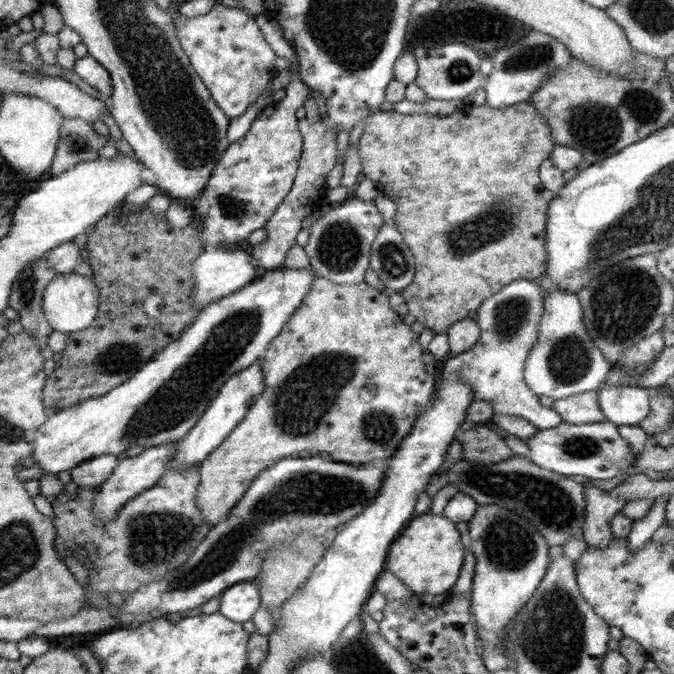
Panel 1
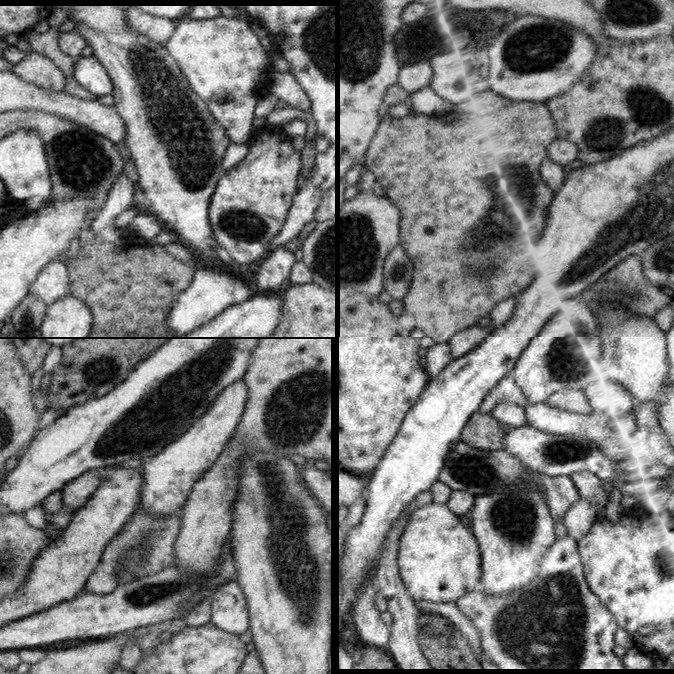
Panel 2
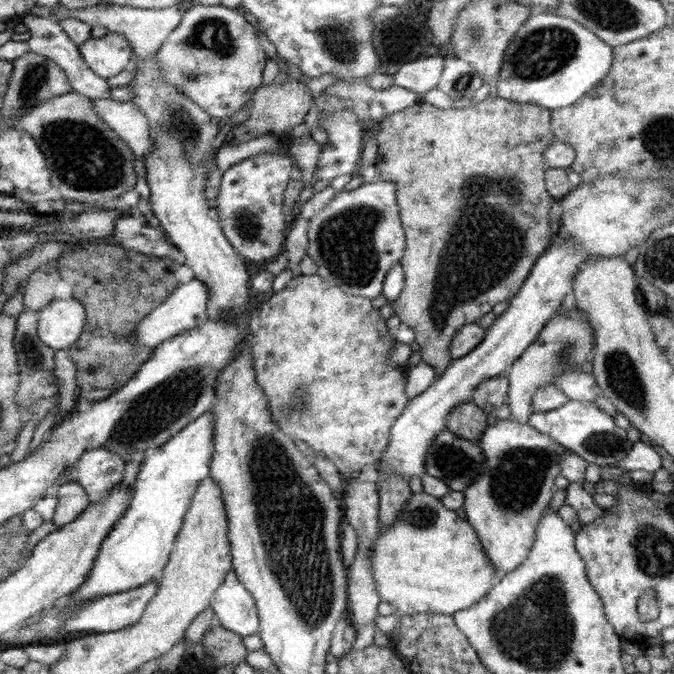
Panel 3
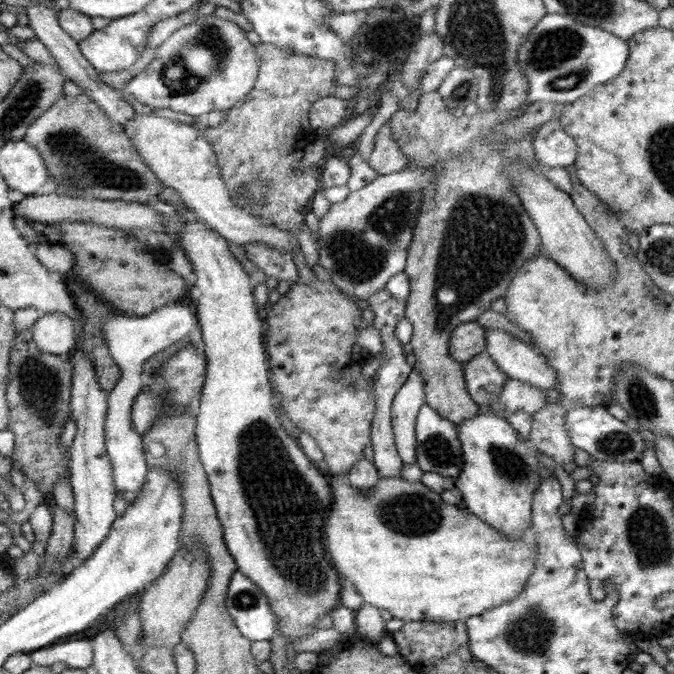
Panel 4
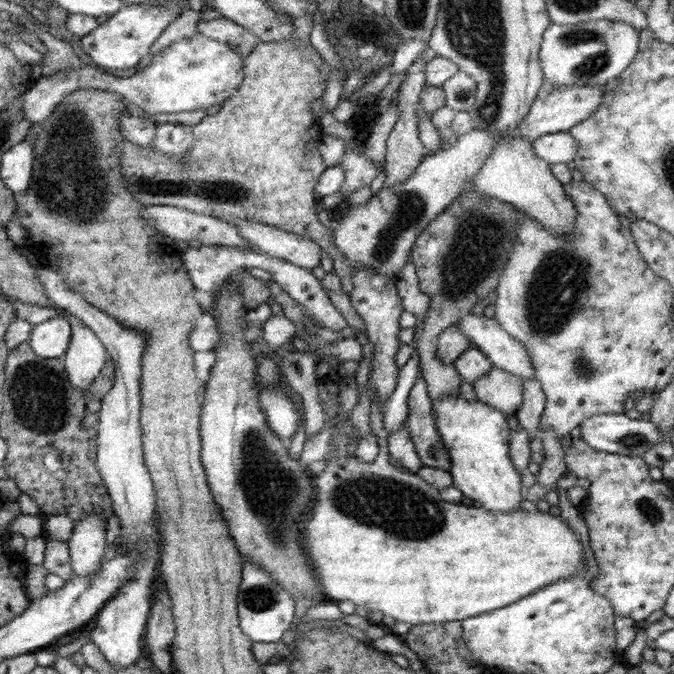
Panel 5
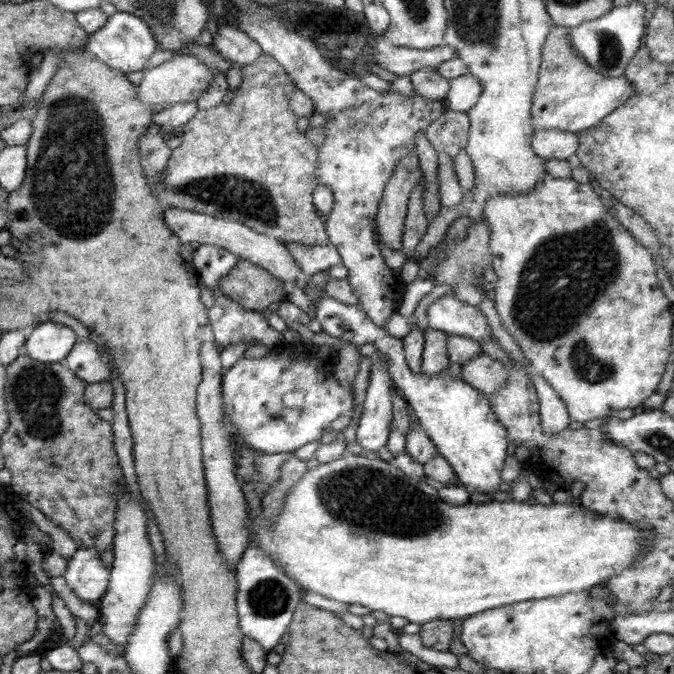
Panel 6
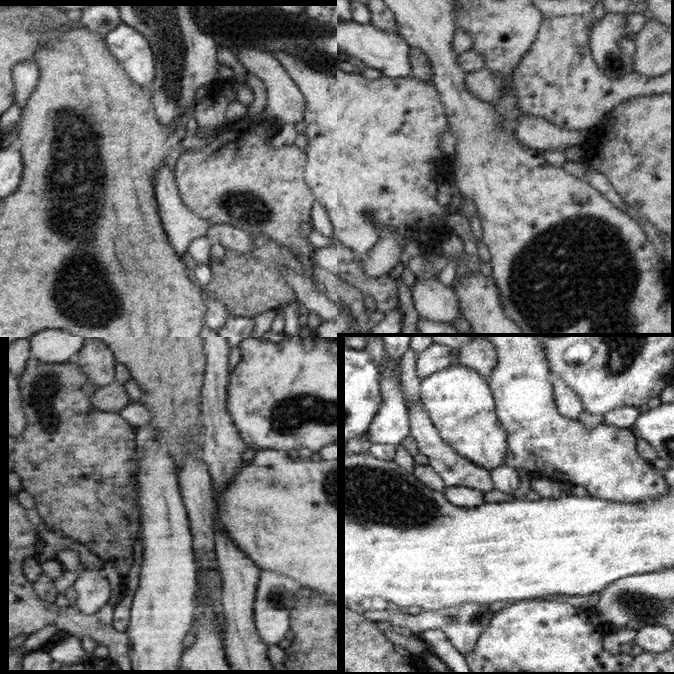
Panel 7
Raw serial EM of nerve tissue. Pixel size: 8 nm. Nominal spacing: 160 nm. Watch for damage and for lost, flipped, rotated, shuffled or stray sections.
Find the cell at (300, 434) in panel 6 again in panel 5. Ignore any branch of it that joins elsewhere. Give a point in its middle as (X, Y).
(283, 420)

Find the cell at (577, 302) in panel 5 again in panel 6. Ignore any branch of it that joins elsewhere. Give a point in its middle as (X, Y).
(580, 295)

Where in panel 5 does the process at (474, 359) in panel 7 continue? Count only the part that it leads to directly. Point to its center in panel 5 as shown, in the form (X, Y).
(502, 391)

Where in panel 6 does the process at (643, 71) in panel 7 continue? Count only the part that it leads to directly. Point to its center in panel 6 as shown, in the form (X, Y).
(662, 41)

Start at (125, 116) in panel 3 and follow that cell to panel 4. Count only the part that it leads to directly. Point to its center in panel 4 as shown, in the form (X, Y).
(182, 161)

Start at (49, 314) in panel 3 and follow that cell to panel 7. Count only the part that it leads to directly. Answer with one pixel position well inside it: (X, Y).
(56, 342)

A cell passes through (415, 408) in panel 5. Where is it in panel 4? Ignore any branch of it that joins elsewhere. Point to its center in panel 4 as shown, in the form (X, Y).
(437, 447)

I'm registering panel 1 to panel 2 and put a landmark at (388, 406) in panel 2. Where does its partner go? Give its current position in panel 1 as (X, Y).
(385, 407)

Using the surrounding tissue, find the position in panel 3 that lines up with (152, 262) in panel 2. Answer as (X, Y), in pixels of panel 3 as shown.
(152, 252)

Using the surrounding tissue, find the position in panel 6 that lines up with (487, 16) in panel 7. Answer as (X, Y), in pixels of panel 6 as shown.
(490, 21)

